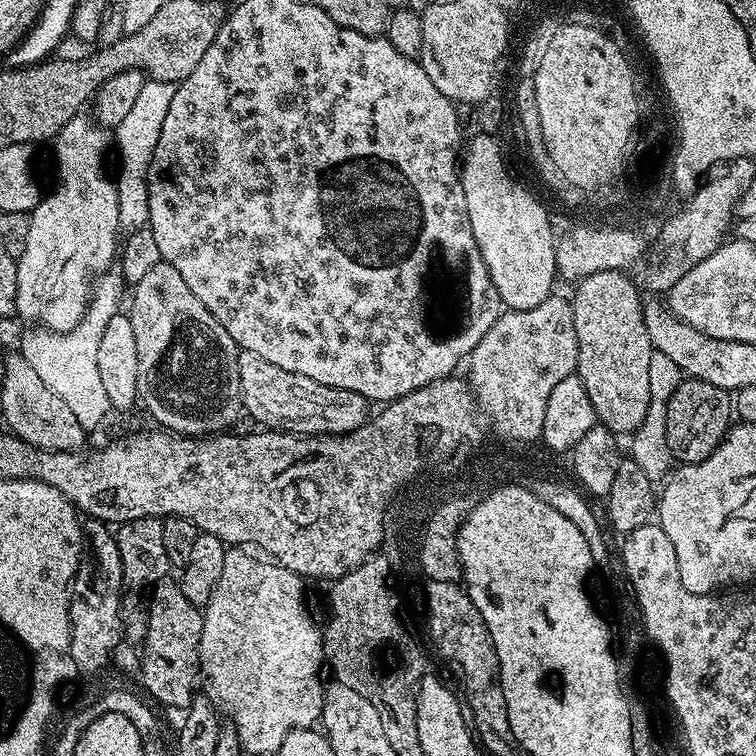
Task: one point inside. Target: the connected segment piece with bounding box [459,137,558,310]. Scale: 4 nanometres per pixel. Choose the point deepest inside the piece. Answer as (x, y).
(515, 239)

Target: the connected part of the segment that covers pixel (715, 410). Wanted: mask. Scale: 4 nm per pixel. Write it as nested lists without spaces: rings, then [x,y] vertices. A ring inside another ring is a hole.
[[[692,377],[684,378],[672,391],[667,402],[666,440],[672,451],[673,461],[680,464],[697,464],[710,454],[727,436],[734,420],[734,398],[724,388],[702,382]]]

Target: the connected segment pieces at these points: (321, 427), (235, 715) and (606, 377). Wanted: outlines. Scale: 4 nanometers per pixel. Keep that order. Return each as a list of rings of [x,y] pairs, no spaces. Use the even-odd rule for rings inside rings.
[[[254,350],[236,353],[236,381],[240,387],[240,403],[243,411],[257,420],[257,425],[268,430],[279,430],[289,434],[331,434],[342,436],[363,426],[369,419],[369,401],[362,394],[331,388],[314,382],[302,374],[282,370],[266,358],[258,358]]]
[[[240,546],[228,548],[226,562],[222,562],[222,578],[218,578],[214,594],[203,605],[199,675],[208,699],[232,719],[241,749],[245,753],[276,754],[290,730],[313,727],[324,709],[325,685],[320,684],[324,637],[321,625],[312,621],[312,612],[304,601],[305,581],[301,576],[271,559],[251,554],[256,555]]]
[[[602,270],[575,281],[576,288],[570,295],[574,314],[574,334],[578,334],[578,362],[575,375],[586,386],[590,406],[594,406],[596,419],[617,434],[632,434],[641,426],[650,404],[649,363],[654,351],[650,334],[644,321],[644,304],[640,300],[641,289],[632,285],[629,273],[624,270]]]

